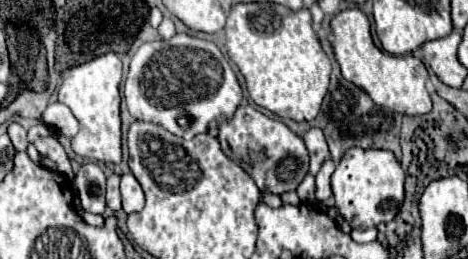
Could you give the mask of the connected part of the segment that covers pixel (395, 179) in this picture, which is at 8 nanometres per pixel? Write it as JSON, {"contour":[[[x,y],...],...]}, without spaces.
{"contour":[[[347,149],[331,177],[335,207],[353,229],[367,229],[377,227],[379,223],[389,223],[399,213],[403,203],[403,183],[405,171],[393,153],[383,149]]]}

